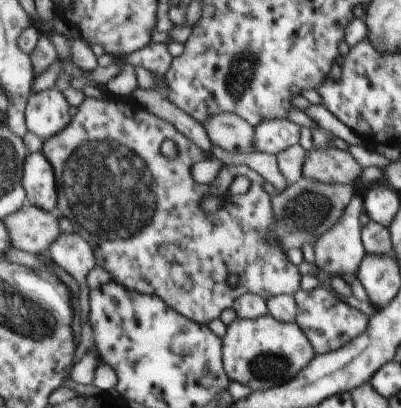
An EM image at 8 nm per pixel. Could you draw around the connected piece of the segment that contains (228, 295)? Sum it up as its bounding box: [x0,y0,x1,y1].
[43,96,302,324]

